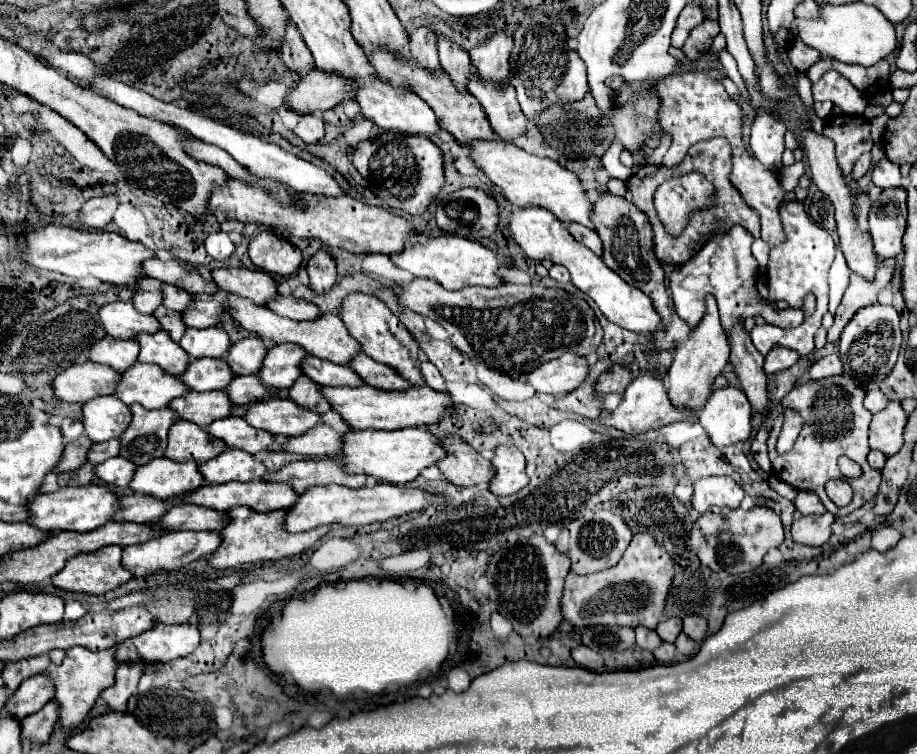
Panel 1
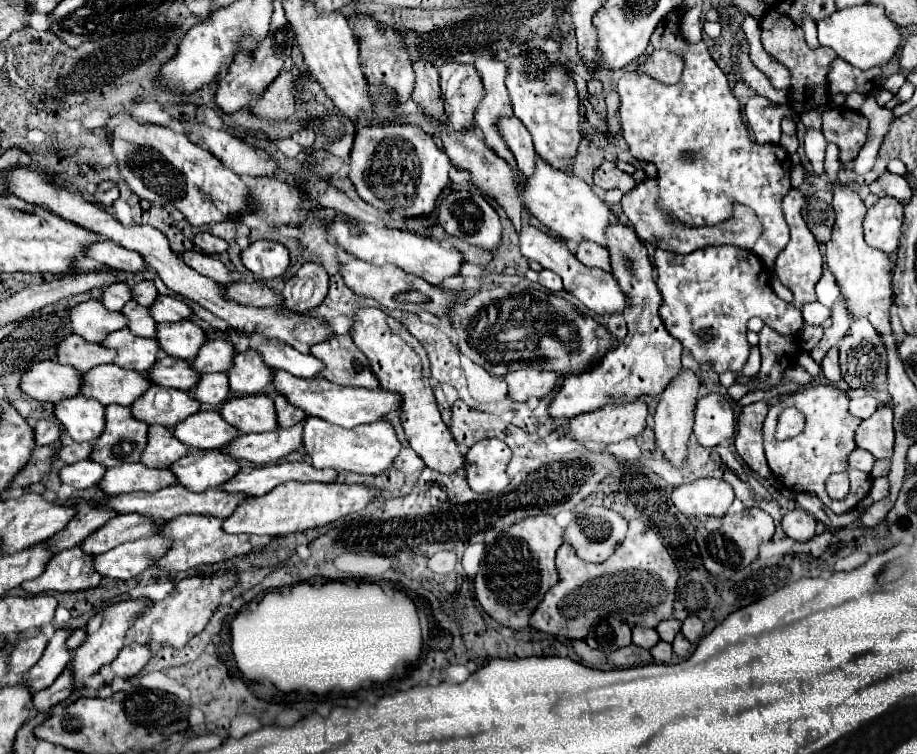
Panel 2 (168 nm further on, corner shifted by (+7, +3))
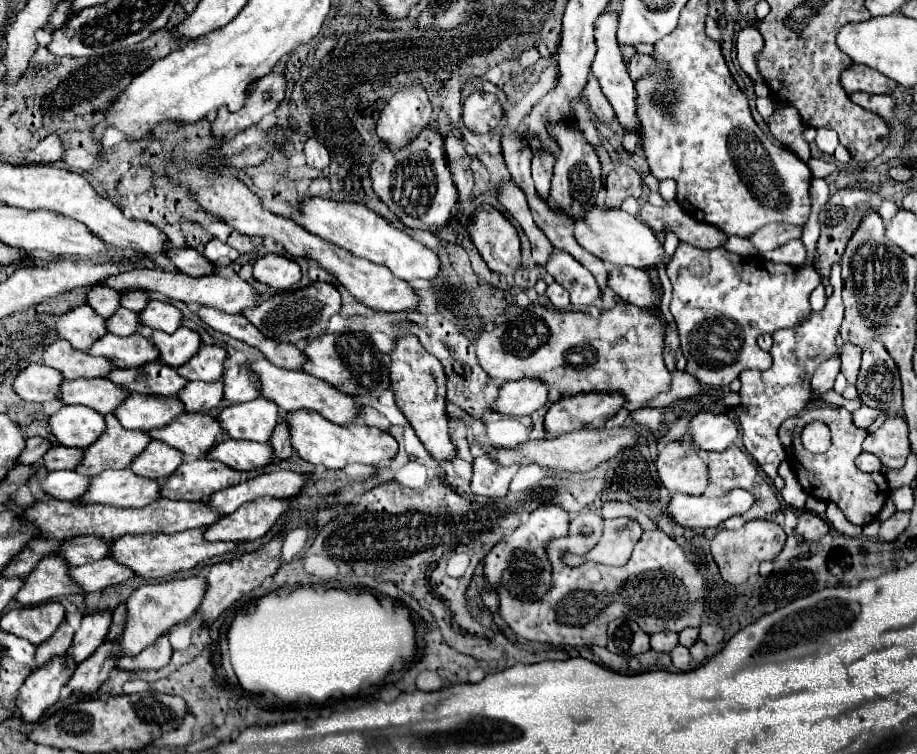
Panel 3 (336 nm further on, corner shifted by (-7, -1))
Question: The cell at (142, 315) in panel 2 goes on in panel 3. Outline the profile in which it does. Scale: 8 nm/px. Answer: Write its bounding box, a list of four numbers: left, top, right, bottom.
[105,308,141,336]

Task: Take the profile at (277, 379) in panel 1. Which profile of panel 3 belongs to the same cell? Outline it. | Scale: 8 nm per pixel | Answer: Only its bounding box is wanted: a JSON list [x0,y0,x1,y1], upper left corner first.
[221,366,259,404]

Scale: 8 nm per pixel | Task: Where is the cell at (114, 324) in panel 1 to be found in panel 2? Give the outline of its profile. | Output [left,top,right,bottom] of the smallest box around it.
[71,300,127,342]

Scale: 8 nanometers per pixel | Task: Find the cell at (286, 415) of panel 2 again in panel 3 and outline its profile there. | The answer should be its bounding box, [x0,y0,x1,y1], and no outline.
[269,424,293,462]

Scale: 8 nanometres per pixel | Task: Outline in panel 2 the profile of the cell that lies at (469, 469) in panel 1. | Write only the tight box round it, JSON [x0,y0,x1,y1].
[351,308,467,474]

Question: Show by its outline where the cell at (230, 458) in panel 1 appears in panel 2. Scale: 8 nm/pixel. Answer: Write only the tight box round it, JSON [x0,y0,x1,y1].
[169,450,241,492]

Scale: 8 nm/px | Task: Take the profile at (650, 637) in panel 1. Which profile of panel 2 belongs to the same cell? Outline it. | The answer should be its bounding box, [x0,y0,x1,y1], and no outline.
[633,628,659,648]

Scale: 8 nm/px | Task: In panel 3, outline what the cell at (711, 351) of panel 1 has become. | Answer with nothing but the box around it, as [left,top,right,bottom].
[657,434,707,496]

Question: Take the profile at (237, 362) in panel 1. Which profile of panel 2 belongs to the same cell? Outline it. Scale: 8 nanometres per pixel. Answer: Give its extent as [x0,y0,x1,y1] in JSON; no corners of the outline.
[193,338,237,374]

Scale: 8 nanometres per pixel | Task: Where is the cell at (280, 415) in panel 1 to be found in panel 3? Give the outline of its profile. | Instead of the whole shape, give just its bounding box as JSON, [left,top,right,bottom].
[217,398,279,442]

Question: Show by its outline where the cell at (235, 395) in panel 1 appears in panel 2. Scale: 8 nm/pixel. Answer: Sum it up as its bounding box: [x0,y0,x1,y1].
[191,374,229,406]

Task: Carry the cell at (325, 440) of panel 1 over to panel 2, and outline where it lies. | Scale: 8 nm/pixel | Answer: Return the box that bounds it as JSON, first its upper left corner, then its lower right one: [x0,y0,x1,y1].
[227,420,305,464]

